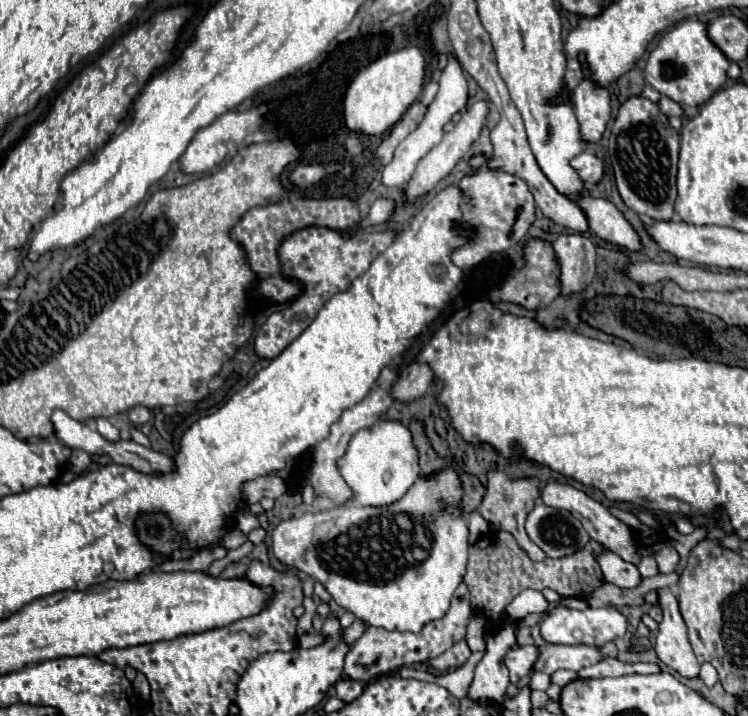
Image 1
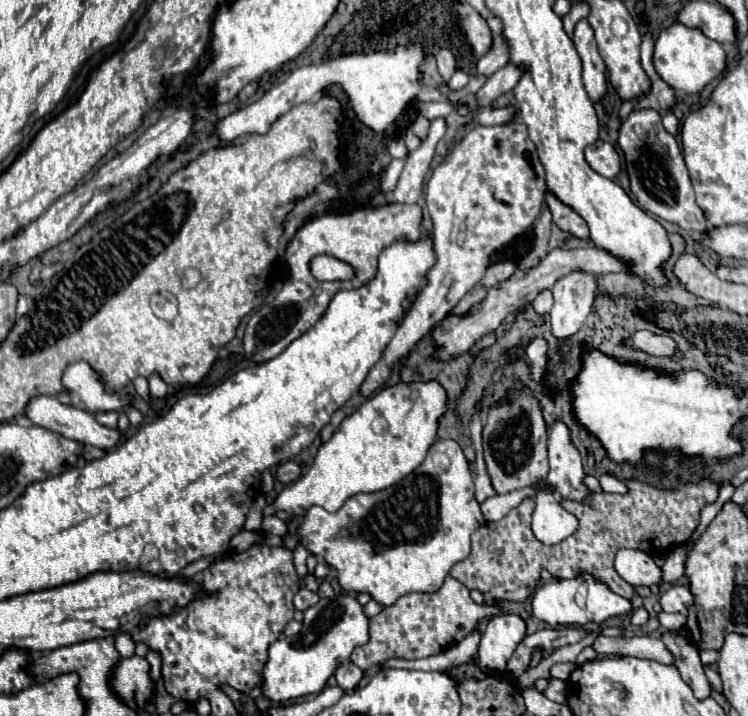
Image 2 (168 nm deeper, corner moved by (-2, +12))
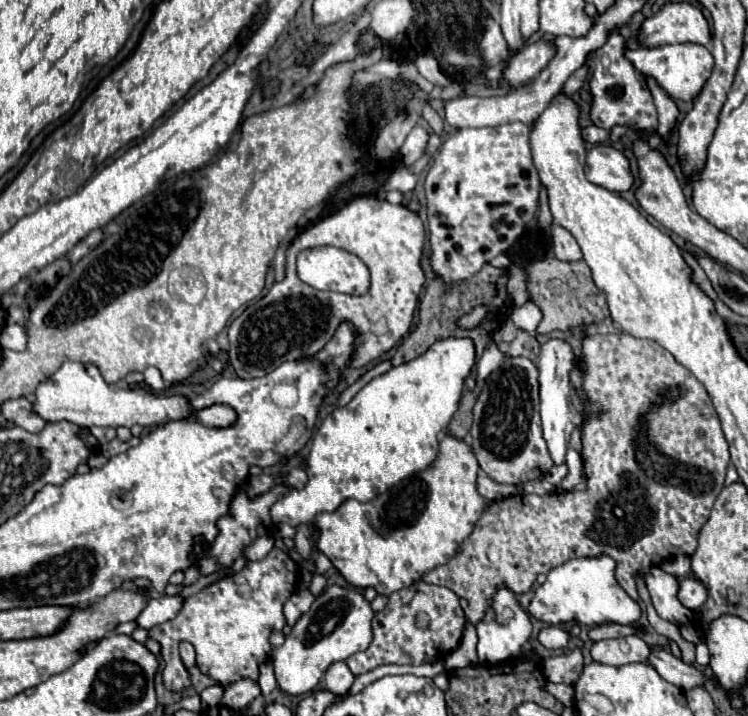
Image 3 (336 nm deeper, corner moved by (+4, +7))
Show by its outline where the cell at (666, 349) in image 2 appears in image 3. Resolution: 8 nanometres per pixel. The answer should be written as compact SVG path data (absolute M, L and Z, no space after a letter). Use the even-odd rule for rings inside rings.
M629 333L587 335L583 339L583 365L583 389L593 401L591 409L603 411L601 417L589 419L583 427L583 467L589 489L551 495L515 495L493 501L491 509L483 513L473 533L465 539L461 553L447 565L423 575L425 583L449 587L459 597L465 597L468 602L465 616L473 625L493 605L497 589L507 587L515 595L527 593L539 573L549 573L565 561L581 557L613 557L617 563L617 583L637 601L633 573L643 567L661 565L679 553L693 555L699 529L709 519L711 507L723 489L729 449L711 397L697 377L677 363L667 349L653 339L639 339Z

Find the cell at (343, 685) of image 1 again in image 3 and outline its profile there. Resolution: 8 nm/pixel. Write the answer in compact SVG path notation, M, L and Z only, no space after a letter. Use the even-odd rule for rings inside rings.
M339 661L339 663L333 663L327 673L325 673L325 683L327 683L327 689L335 695L341 695L341 693L347 693L351 689L355 681L355 675L349 671L349 667Z

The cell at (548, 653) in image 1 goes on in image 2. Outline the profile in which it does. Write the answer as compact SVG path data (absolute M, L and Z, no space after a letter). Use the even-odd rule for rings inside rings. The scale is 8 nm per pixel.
M599 636L593 644L597 654L601 656L635 656L655 660L659 664L675 664L675 658L667 650L667 646L653 636L635 636L635 638L607 638Z

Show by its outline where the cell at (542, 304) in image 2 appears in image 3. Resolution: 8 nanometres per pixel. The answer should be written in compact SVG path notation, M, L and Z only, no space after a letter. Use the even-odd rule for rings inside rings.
M527 301L523 307L513 307L513 321L519 329L535 331L541 319L543 319L543 313L533 301Z

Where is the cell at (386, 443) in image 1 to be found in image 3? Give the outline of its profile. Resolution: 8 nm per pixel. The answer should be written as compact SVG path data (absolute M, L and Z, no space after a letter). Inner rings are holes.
M441 339L431 345L423 355L413 361L391 367L385 375L371 379L347 407L337 407L325 417L323 425L313 437L313 445L307 457L307 485L303 489L289 489L287 497L281 497L271 507L273 523L289 523L291 527L313 523L317 513L333 513L343 501L371 501L385 493L401 479L427 469L437 457L437 433L443 431L459 407L463 393L463 381L475 363L475 349L471 339Z

